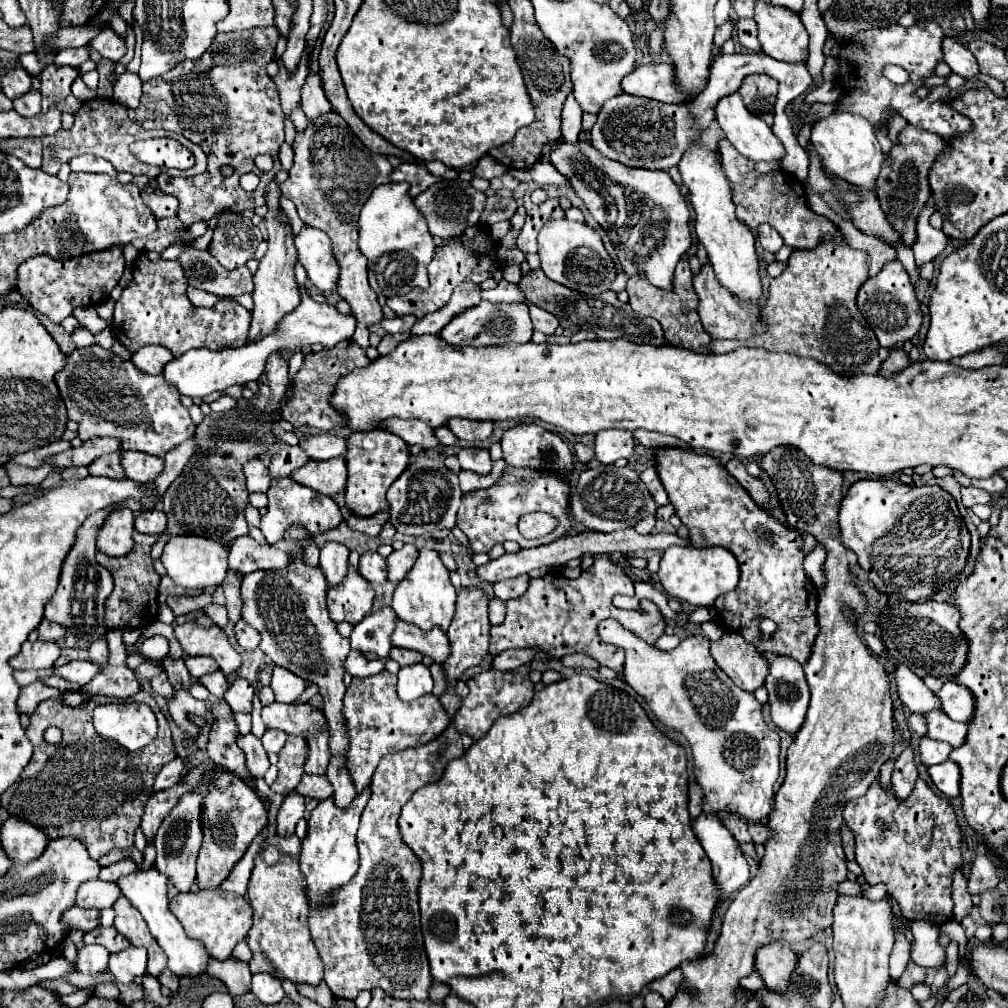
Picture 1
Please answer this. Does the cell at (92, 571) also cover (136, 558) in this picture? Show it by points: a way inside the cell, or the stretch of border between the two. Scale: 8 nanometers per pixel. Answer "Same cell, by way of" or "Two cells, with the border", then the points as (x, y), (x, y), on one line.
Two cells, with the border (97, 551), (95, 559), (110, 572), (114, 583), (114, 589), (105, 603), (105, 625), (107, 629)

